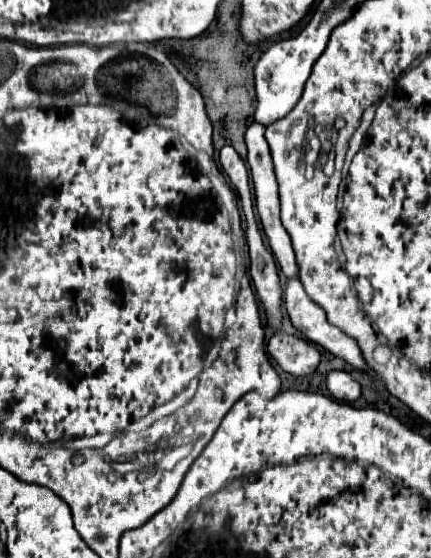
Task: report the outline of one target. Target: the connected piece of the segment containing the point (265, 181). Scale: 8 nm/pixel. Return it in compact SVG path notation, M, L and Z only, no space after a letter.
M253 122L247 132L245 132L245 144L247 144L247 164L251 168L251 178L253 178L253 190L255 190L255 204L257 204L257 212L261 218L261 226L263 232L269 240L269 246L281 266L281 272L285 276L295 276L297 274L297 264L295 264L295 256L293 256L293 248L291 248L291 240L289 234L285 232L281 220L279 220L279 194L277 194L277 180L273 174L273 162L271 162L271 154L269 154L269 146L265 140L265 128L259 122Z

